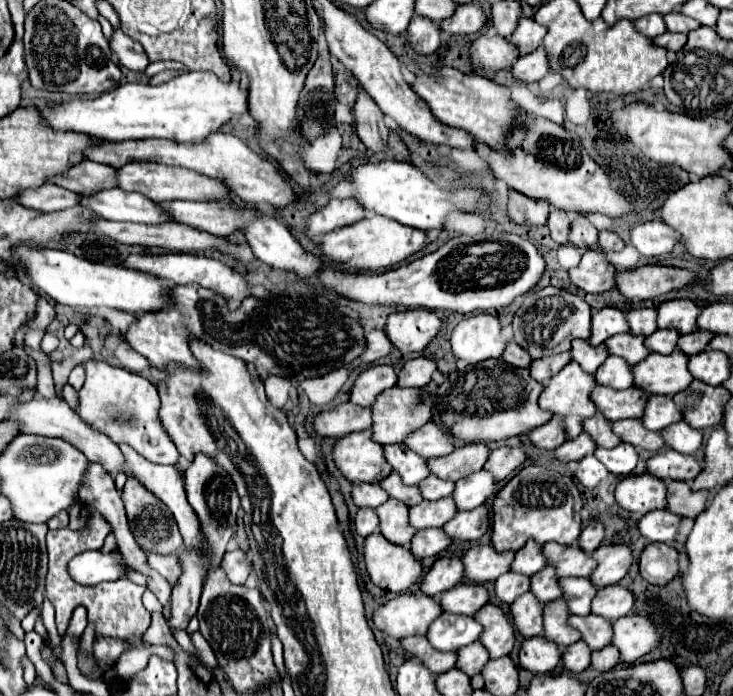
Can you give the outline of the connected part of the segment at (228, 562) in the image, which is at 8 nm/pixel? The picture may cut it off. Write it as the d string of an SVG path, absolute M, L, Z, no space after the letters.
M240 548L226 552L222 566L224 566L224 572L232 584L244 584L252 570L252 564L248 562L246 552L242 552Z

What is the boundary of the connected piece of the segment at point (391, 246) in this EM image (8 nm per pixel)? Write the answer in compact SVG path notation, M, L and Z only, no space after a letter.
M370 216L352 226L344 226L340 230L328 232L320 238L320 248L330 262L344 264L350 270L382 270L392 268L394 264L406 260L414 252L422 250L430 244L430 238L424 230L402 226L396 220L388 220L386 216Z

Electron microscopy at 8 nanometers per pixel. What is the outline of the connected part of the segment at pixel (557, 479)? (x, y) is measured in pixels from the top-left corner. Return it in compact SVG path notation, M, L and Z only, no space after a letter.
M526 466L514 478L510 478L494 496L492 546L496 552L516 552L530 538L540 546L544 546L546 542L574 544L582 530L578 514L580 508L580 492L570 478L542 466Z

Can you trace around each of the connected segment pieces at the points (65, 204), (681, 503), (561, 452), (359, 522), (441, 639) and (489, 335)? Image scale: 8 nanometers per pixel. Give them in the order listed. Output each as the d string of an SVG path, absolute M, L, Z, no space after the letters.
M46 184L38 190L24 190L16 200L32 210L40 212L56 212L56 210L66 210L72 206L80 204L80 194L70 192L66 188L60 188L56 184Z
M668 480L666 488L668 488L668 504L666 504L668 512L694 520L704 510L708 498L706 490L692 492L686 482L678 482L678 480Z
M582 432L578 438L566 440L562 446L558 446L554 450L554 454L560 462L578 462L586 454L594 454L594 450L596 450L596 444L592 442L592 438L586 432Z
M360 508L356 512L356 518L354 518L354 524L356 524L356 532L366 538L370 536L372 532L378 530L378 516L372 508Z
M444 612L430 624L426 638L432 648L440 652L456 652L458 648L476 642L480 632L482 626L472 616Z
M474 314L458 322L452 330L450 344L456 360L478 364L486 358L500 358L504 342L500 340L500 320L492 314Z

